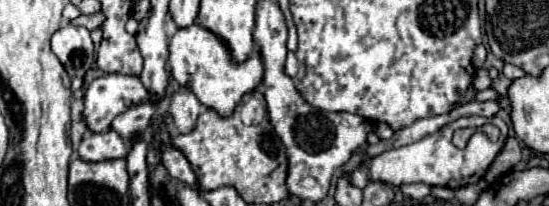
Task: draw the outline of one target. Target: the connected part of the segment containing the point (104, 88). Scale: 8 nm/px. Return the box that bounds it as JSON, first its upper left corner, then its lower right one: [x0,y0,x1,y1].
[82,74,152,132]

